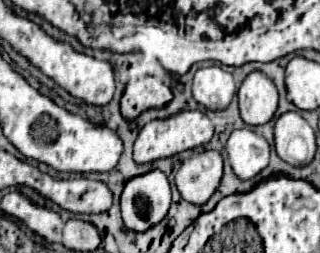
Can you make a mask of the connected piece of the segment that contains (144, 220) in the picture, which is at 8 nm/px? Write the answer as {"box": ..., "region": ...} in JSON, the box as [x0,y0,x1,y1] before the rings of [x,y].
{"box":[122,169,170,231],"region":[[[160,169],[126,181],[122,197],[122,219],[132,231],[146,231],[166,217],[170,207],[170,183]]]}

